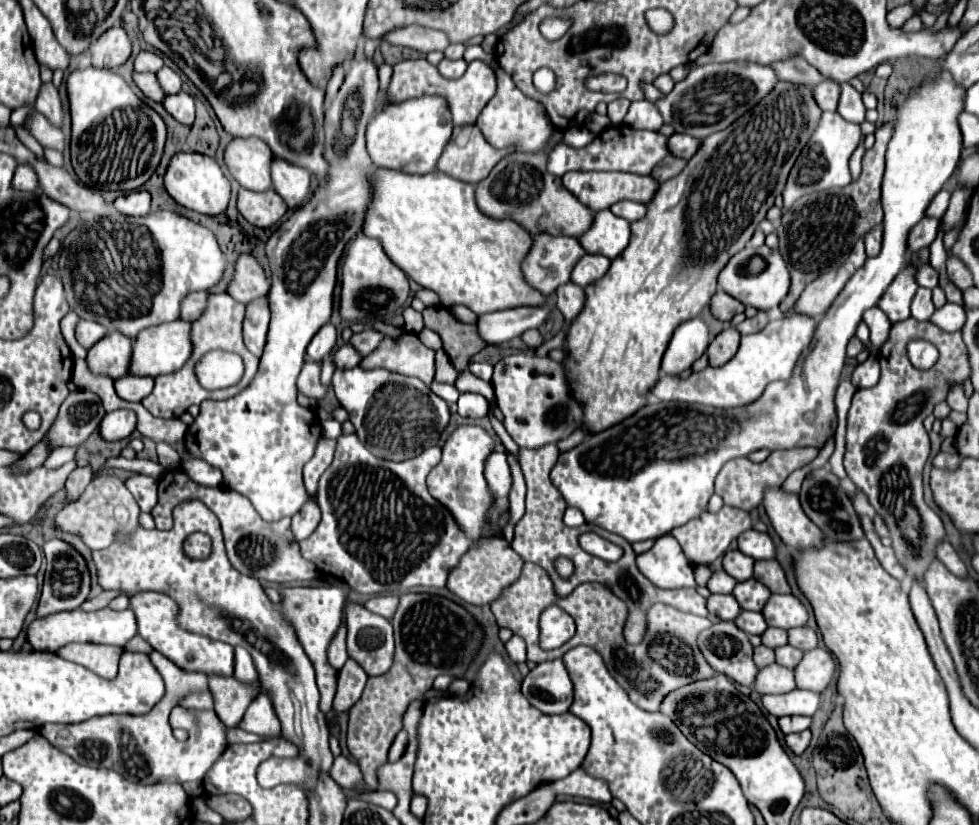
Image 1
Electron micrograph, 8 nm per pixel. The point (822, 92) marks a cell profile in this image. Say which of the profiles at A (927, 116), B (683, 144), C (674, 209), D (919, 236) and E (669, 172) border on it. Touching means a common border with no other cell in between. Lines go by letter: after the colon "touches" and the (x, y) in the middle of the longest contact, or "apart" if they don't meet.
A: apart
B: apart
C: touches (815, 100)
D: apart
E: apart

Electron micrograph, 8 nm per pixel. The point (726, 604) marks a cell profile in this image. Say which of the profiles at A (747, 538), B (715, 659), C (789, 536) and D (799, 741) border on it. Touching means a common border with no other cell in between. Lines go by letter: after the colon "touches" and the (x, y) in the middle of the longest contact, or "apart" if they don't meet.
A: apart
B: touches (723, 620)
C: apart
D: apart

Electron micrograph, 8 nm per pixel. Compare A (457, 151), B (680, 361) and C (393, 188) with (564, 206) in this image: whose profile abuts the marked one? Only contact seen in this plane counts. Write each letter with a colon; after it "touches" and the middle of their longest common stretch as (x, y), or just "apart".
A: touches (495, 165)
B: apart
C: touches (499, 218)

